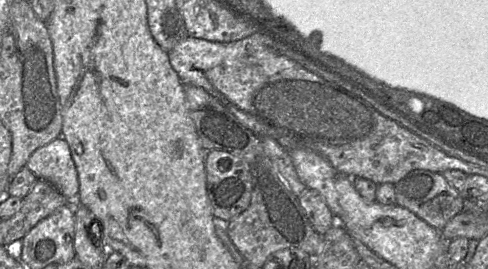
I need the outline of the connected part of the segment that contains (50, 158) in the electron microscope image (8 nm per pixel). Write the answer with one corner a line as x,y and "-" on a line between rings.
62,137
35,150
28,159
26,168
38,179
53,184
69,202
74,202
78,197
77,169
69,145

